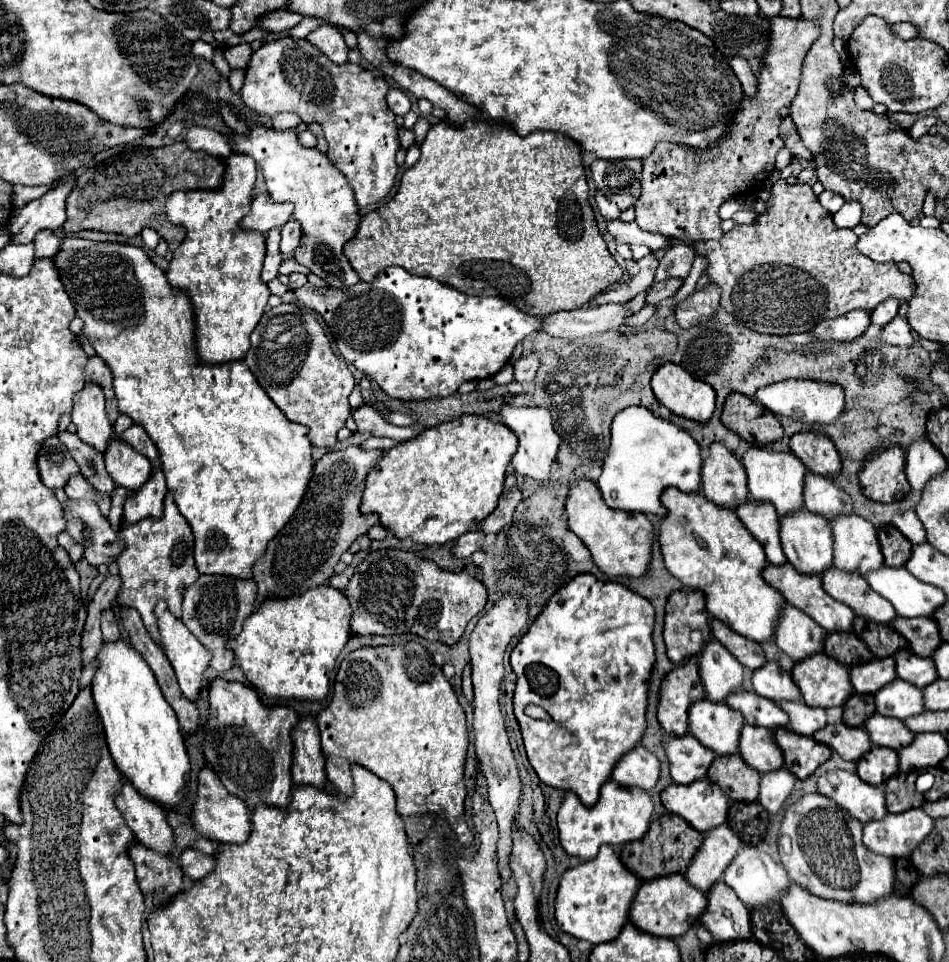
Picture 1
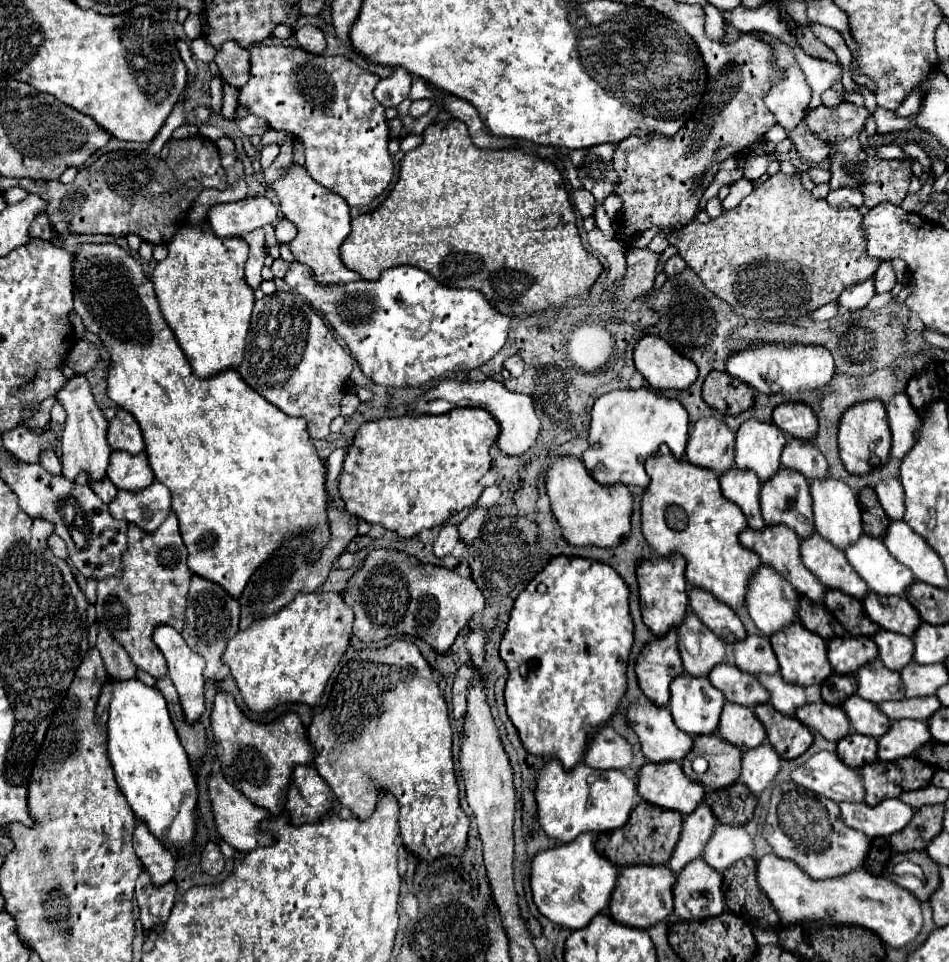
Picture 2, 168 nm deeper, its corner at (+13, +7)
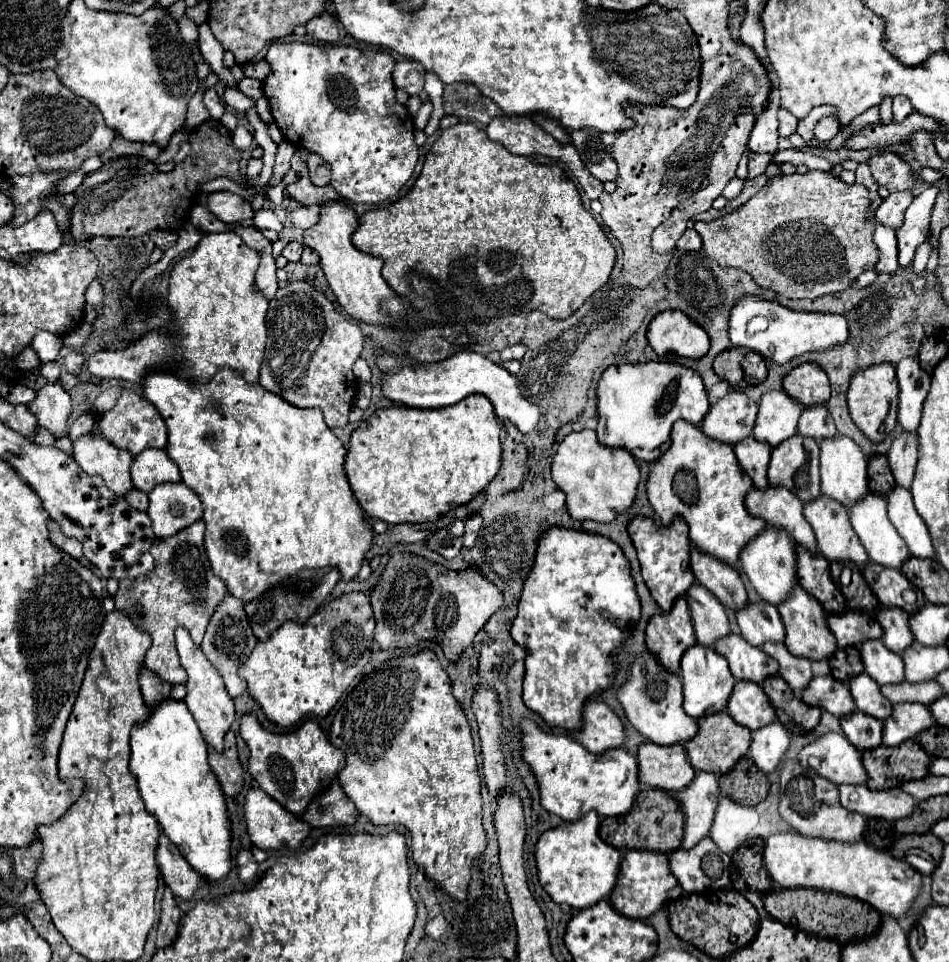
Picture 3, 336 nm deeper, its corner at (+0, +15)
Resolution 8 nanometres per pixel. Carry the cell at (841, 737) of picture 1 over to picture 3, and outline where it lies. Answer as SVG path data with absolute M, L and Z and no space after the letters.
M815 675L813 681L809 681L801 699L807 705L815 705L833 713L835 717L845 717L855 711L855 703L847 683L833 681L833 675Z

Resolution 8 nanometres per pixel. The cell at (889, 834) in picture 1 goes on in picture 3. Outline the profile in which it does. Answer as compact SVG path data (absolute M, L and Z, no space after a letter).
M839 785L839 803L865 817L895 821L907 817L915 809L915 799L899 787L873 791L867 785Z

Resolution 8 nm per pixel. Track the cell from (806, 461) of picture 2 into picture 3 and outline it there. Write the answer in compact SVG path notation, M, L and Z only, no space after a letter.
M825 405L807 407L801 413L797 431L799 431L799 435L813 437L817 441L821 441L825 437L833 437L837 433L835 423L833 423L833 417L829 417L829 409Z

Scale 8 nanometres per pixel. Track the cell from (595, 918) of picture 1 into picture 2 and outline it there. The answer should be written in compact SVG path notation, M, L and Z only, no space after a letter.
M582 833L568 845L558 845L538 853L532 861L530 887L538 911L560 927L572 931L588 927L588 923L608 909L610 895L616 887L618 867L602 857L594 847L594 835Z

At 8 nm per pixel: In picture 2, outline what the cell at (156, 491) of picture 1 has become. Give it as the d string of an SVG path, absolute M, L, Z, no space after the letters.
M158 481L140 491L118 491L114 501L108 503L108 511L112 517L132 521L152 533L170 511L170 491Z

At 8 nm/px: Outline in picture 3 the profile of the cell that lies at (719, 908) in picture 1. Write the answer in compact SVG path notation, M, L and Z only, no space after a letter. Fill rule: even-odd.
M703 837L699 841L699 845L693 847L693 849L689 849L689 851L685 851L683 847L679 847L679 849L675 849L669 855L671 873L677 877L677 881L683 887L685 893L701 893L705 889L725 889L729 885L729 863L731 863L731 857L727 857L725 853L721 853L717 849L717 845L713 843L711 837ZM709 851L717 853L723 859L723 863L725 863L725 871L717 879L707 877L703 873L703 869L701 869L701 859Z

